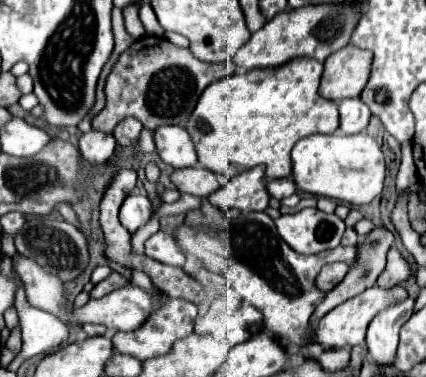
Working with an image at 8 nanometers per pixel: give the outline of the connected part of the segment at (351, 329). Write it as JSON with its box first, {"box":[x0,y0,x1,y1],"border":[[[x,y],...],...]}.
{"box":[317,286,407,348],"border":[[[373,286],[369,290],[365,290],[361,296],[355,296],[355,298],[349,298],[345,304],[333,308],[329,314],[325,314],[321,318],[321,322],[317,324],[317,344],[321,344],[323,348],[349,348],[349,346],[355,346],[355,344],[363,344],[365,342],[365,332],[367,332],[367,326],[369,322],[379,314],[383,312],[385,308],[393,306],[393,304],[399,304],[407,298],[407,290],[403,286],[393,286],[393,288],[379,288],[379,286]]]}

